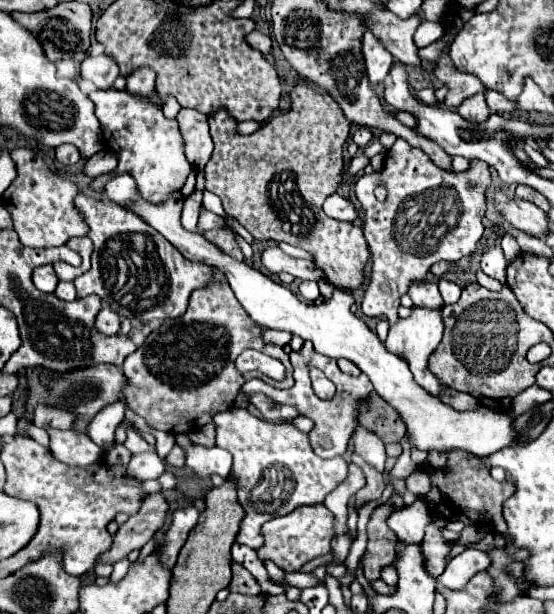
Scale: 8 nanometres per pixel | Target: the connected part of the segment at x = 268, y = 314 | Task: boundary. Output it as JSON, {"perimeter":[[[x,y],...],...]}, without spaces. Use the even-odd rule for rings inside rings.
{"perimeter":[[[112,171],[112,177],[110,181],[106,183],[104,187],[104,195],[120,205],[124,205],[126,209],[132,209],[132,213],[136,213],[138,217],[142,217],[144,221],[148,221],[150,227],[154,227],[156,231],[160,231],[186,259],[190,261],[202,261],[206,265],[214,265],[214,269],[220,269],[224,275],[226,275],[226,281],[230,283],[236,299],[240,301],[240,305],[246,309],[246,313],[260,325],[268,327],[268,329],[280,329],[280,331],[290,331],[298,337],[302,337],[304,341],[312,341],[314,343],[314,349],[318,353],[324,353],[328,357],[334,357],[334,359],[350,359],[362,373],[366,373],[374,385],[374,391],[384,399],[388,401],[404,419],[406,423],[406,429],[410,433],[410,445],[412,447],[418,447],[422,451],[454,451],[454,449],[464,449],[464,451],[470,451],[478,457],[484,457],[484,455],[492,455],[500,449],[506,449],[506,447],[514,447],[518,445],[520,437],[516,437],[516,429],[514,429],[514,417],[510,413],[498,413],[490,407],[478,407],[478,409],[472,409],[472,411],[456,411],[452,407],[448,407],[446,403],[442,403],[438,397],[432,397],[428,391],[424,391],[420,385],[416,385],[410,369],[408,369],[408,363],[404,363],[400,357],[396,357],[394,353],[388,353],[386,347],[382,345],[382,341],[378,339],[376,333],[372,333],[368,329],[368,325],[358,319],[352,311],[350,311],[350,305],[354,305],[354,293],[352,291],[344,291],[344,289],[334,289],[332,297],[320,305],[312,305],[312,303],[306,303],[306,301],[300,301],[288,287],[284,287],[282,283],[276,283],[272,281],[270,277],[266,277],[264,273],[260,273],[258,269],[250,267],[246,261],[236,261],[234,257],[222,253],[214,243],[210,243],[202,233],[194,233],[194,231],[186,231],[180,223],[180,213],[182,213],[182,201],[162,201],[158,205],[154,203],[148,203],[140,197],[140,191],[136,189],[136,181],[130,173],[118,173],[114,175]]]}

